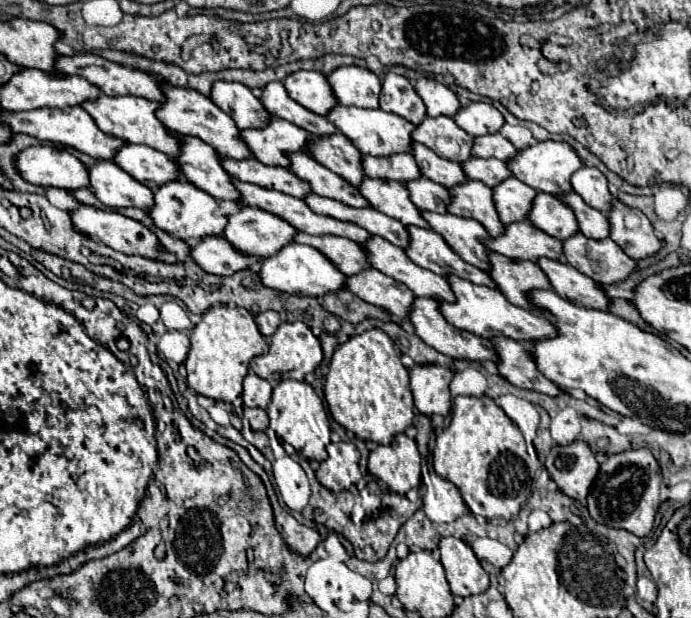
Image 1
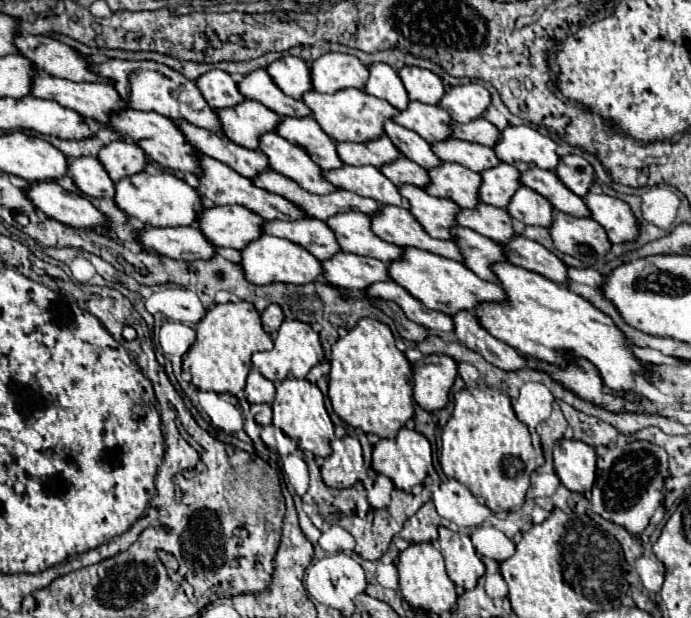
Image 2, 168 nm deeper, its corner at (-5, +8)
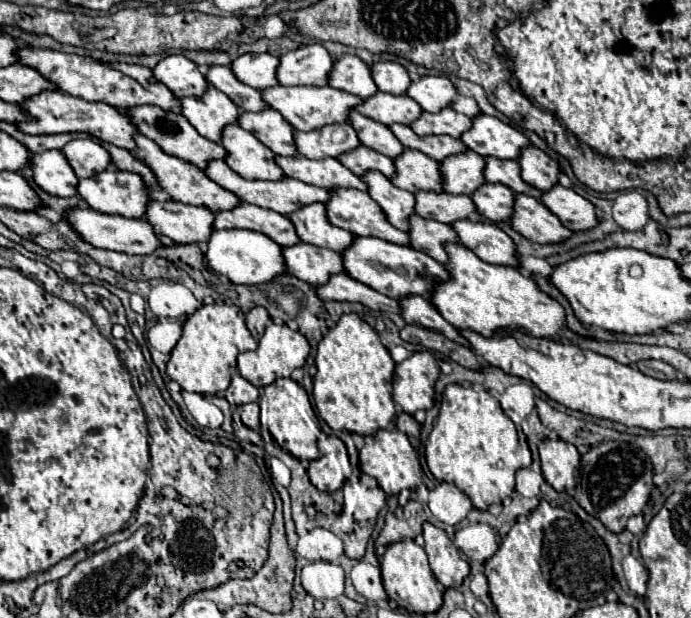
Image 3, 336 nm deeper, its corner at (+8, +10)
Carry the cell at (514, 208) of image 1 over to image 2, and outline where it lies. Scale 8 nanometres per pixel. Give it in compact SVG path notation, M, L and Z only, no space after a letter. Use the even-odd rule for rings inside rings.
M500 163L498 167L488 169L486 173L480 175L482 175L482 189L478 191L480 201L500 209L506 209L514 193L522 187L520 171L514 169L514 165Z

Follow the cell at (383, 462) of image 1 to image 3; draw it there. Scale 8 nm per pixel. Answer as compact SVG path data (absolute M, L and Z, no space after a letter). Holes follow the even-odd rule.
M381 429L371 437L365 437L365 445L359 451L359 467L363 473L377 479L379 487L387 495L397 495L403 489L415 489L423 483L423 471L419 465L419 457L411 447L405 433L399 429Z

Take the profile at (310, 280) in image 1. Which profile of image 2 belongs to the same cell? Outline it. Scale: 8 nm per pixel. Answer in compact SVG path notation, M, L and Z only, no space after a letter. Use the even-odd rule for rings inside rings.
M262 235L258 241L242 249L242 267L244 267L246 279L254 285L268 285L274 281L304 285L304 283L314 283L324 277L322 263L306 247L280 239L280 237L270 237L270 235Z

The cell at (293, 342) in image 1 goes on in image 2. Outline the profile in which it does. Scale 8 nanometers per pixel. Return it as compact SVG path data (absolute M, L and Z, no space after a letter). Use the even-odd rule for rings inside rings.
M284 321L274 339L274 349L258 351L252 355L252 365L270 381L282 381L286 377L304 379L306 373L324 359L324 349L320 345L318 333L304 321Z

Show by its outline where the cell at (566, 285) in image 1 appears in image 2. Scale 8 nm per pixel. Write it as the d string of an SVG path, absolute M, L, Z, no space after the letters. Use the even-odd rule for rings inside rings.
M518 235L514 241L506 243L506 257L512 265L520 265L528 271L536 271L546 279L566 285L568 283L568 267L562 259L558 259L544 245Z

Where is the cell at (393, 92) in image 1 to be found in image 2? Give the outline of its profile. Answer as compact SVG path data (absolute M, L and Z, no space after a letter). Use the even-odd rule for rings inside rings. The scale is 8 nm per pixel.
M372 63L370 65L370 77L366 81L364 91L368 95L380 97L380 99L392 103L400 111L408 109L410 97L406 93L406 87L404 87L400 75L386 63Z

